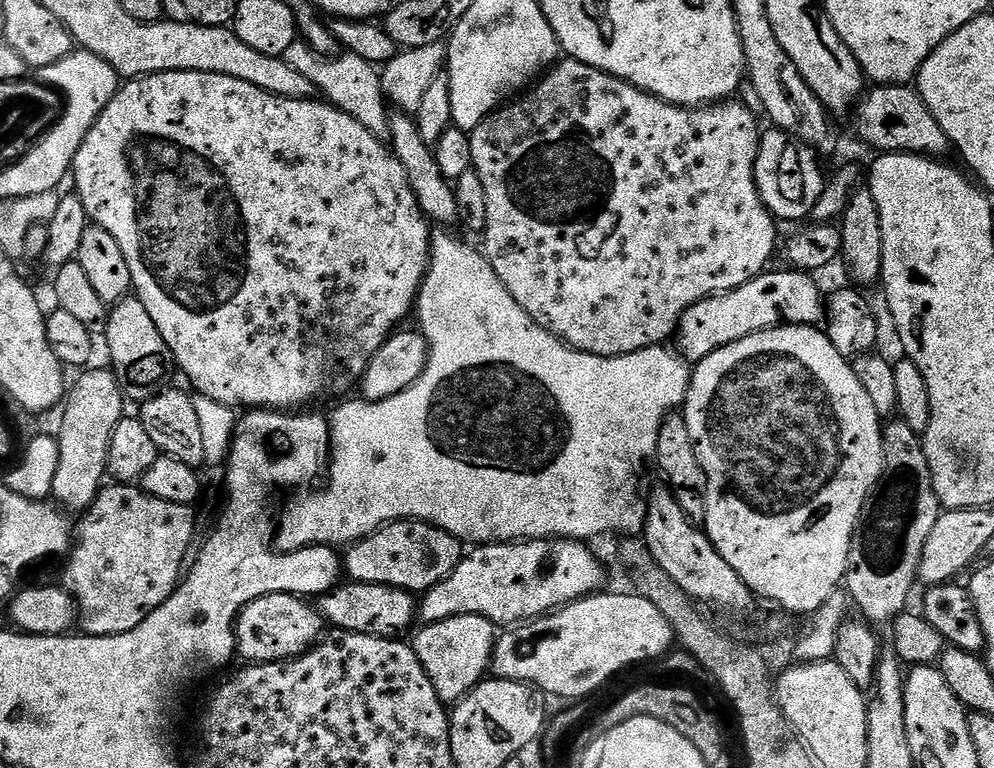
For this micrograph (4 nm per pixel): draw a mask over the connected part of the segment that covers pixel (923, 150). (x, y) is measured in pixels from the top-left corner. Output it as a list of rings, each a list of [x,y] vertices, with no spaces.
[[[902,84],[869,87],[855,109],[855,116],[861,138],[870,147],[877,148],[877,153],[887,154],[895,150],[940,158],[945,155],[944,151],[949,151],[948,135],[944,133],[942,126],[938,126],[934,114],[930,114],[926,102],[915,87]]]

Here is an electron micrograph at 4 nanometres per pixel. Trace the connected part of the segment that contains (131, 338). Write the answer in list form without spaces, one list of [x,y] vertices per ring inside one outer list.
[[[125,298],[119,304],[111,305],[108,323],[102,335],[108,339],[108,356],[112,359],[111,371],[116,373],[116,379],[120,381],[129,401],[149,400],[169,383],[167,380],[171,378],[172,372],[174,373],[176,360],[170,346],[166,346],[158,326],[154,326],[150,310],[146,310],[141,300]]]

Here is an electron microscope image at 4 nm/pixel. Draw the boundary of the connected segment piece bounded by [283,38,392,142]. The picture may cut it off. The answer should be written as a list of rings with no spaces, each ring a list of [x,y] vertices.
[[[299,38],[293,42],[290,50],[284,52],[283,57],[287,64],[294,66],[294,70],[306,74],[306,78],[314,82],[314,86],[322,93],[325,101],[335,104],[355,120],[362,122],[362,126],[366,126],[366,130],[370,130],[370,134],[374,134],[379,140],[391,141],[390,101],[384,93],[377,65],[366,62],[366,58],[358,58],[358,54],[350,51],[324,56]]]

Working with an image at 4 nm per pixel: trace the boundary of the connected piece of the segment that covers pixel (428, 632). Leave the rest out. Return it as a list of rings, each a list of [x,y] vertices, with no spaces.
[[[451,616],[436,624],[424,624],[421,629],[410,647],[416,652],[418,662],[422,662],[440,701],[455,706],[489,675],[497,625],[484,616]]]

